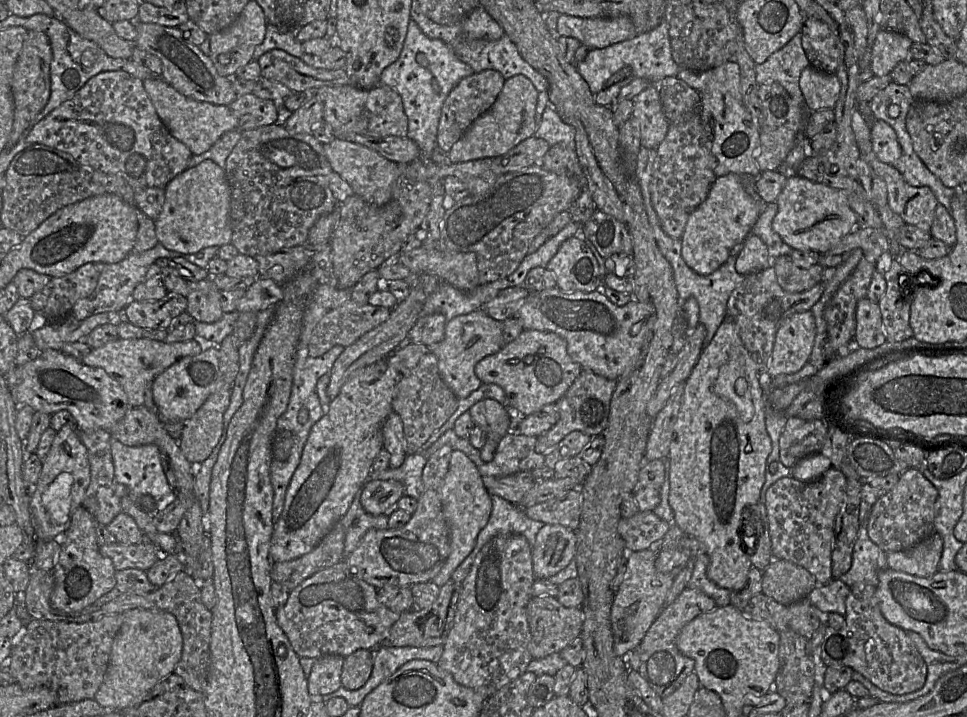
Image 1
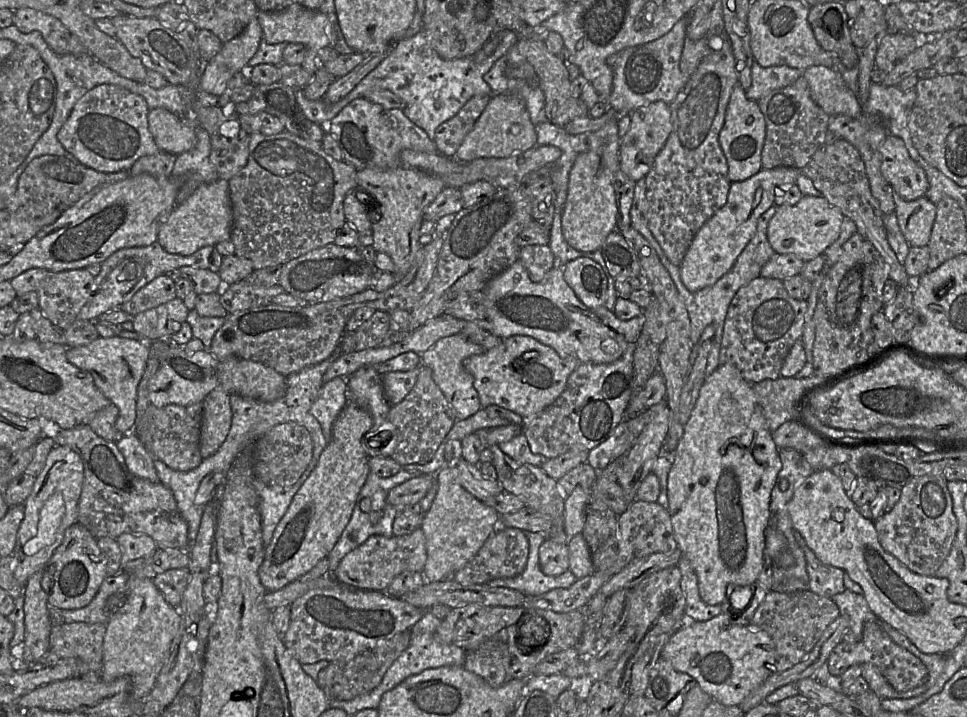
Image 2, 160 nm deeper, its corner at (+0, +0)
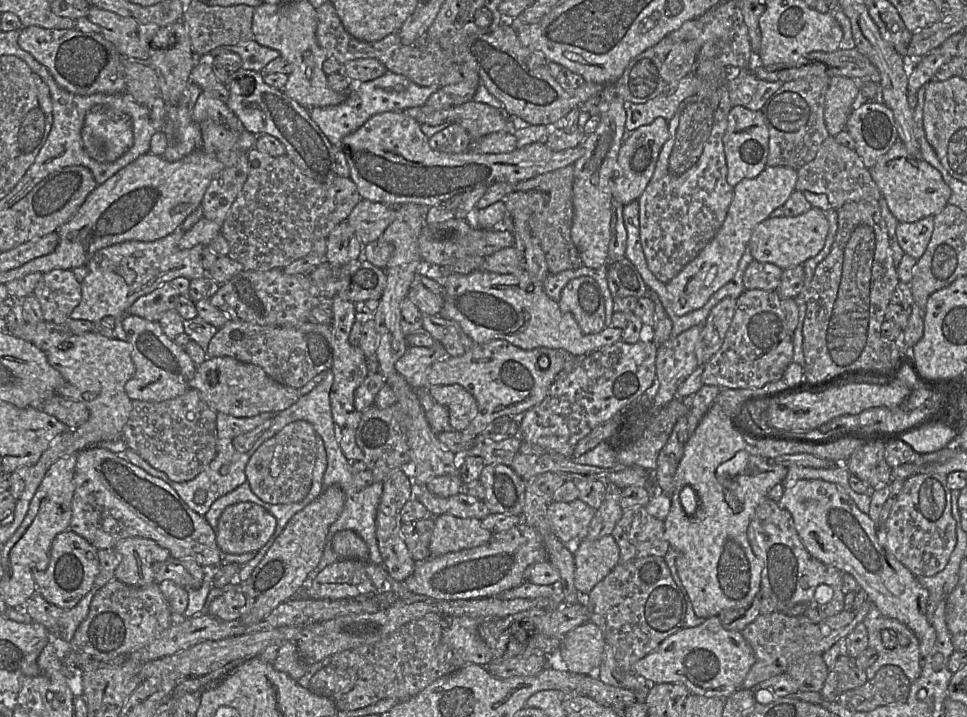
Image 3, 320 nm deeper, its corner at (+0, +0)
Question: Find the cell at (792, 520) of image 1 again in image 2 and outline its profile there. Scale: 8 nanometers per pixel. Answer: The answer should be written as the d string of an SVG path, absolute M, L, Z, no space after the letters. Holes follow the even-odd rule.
M795 530L794 537L805 555L808 589L830 599L832 596L842 593L846 589L843 583L844 571L838 567L822 563Z

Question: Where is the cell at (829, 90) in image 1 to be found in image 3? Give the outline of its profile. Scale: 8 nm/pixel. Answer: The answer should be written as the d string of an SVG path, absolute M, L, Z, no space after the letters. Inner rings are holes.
M927 216L916 222L899 222L896 237L901 249L918 260L925 252L934 228L934 217Z

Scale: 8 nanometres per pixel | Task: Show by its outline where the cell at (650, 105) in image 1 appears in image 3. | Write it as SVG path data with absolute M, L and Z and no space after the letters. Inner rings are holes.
M658 117L651 124L640 126L625 136L619 150L616 170L611 180L612 195L624 206L638 200L651 180L659 153L669 139L668 122L666 119Z

